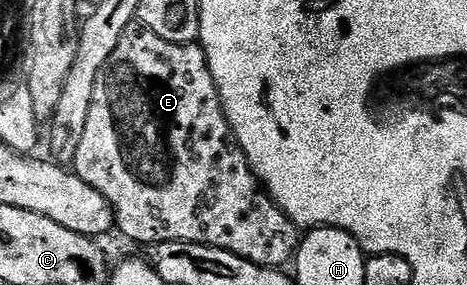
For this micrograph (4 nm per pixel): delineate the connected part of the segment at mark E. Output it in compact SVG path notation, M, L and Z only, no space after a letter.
M131 25L112 49L112 55L96 73L96 81L92 89L92 105L88 109L88 125L84 125L84 138L80 140L80 149L76 149L76 157L72 164L75 175L79 175L96 193L106 198L111 210L114 211L114 222L117 230L123 231L134 243L195 243L196 245L208 245L219 247L228 253L236 253L236 257L244 257L256 265L265 267L285 268L295 257L300 242L299 228L295 227L292 220L286 216L274 204L273 199L264 190L261 183L254 175L254 170L248 165L240 145L234 139L230 126L226 120L226 114L222 108L222 102L216 89L216 81L212 81L212 73L206 64L206 54L202 52L198 43L188 45L172 45L156 33L144 29L140 25Z

